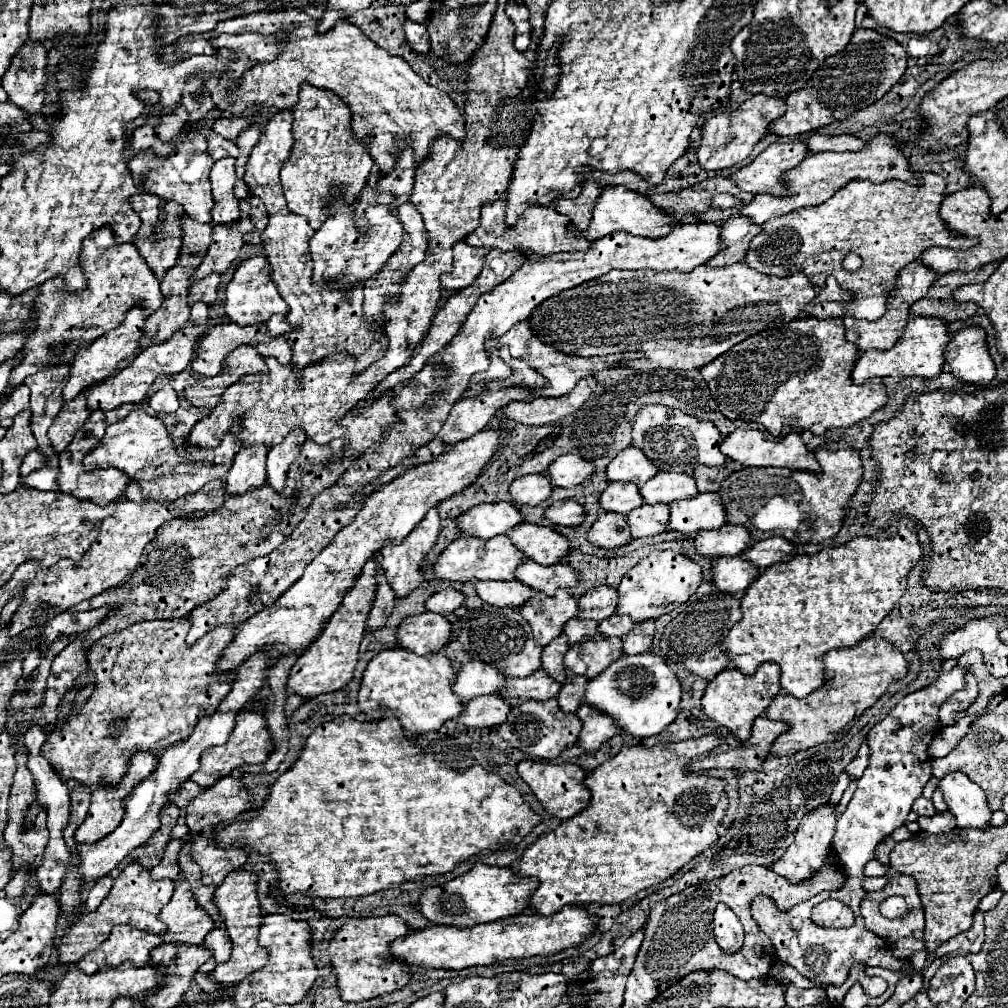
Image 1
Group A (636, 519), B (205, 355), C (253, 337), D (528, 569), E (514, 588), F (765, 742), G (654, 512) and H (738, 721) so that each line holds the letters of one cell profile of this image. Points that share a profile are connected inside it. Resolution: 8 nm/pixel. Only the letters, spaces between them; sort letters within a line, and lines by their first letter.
A G
B C
D
E
F
H

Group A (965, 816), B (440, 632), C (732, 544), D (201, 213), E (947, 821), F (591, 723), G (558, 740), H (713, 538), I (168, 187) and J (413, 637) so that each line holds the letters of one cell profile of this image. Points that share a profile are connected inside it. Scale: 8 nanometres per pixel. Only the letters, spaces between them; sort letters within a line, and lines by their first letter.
A
B J
C H
D I
E
F
G

